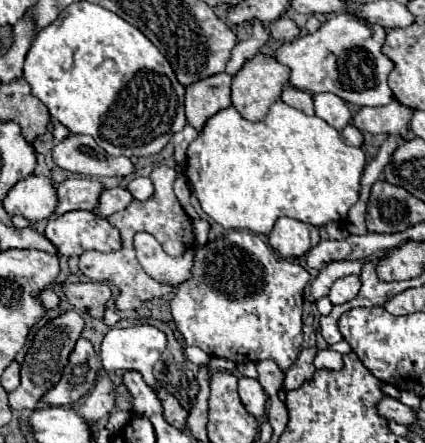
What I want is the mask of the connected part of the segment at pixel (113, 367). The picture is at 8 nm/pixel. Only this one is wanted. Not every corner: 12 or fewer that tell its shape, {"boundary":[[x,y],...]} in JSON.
{"boundary":[[150,325],[110,329],[100,345],[108,373],[138,371],[148,385],[166,349]]}

